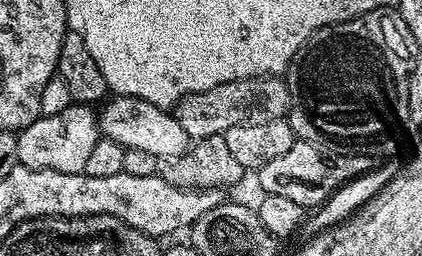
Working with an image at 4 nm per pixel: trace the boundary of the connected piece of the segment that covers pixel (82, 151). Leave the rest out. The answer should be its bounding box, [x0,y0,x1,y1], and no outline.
[16,104,101,174]

